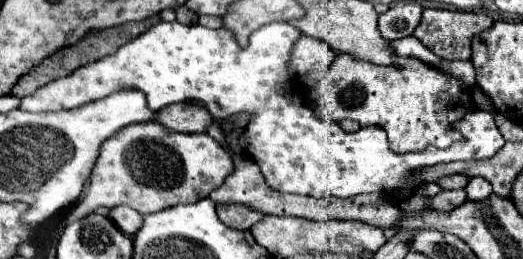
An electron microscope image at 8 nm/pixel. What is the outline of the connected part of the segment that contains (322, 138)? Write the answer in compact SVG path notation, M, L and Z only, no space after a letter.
M160 20L158 24L150 26L144 34L140 34L138 38L122 44L114 54L108 54L106 58L90 62L88 66L80 66L72 74L64 78L56 78L44 84L34 94L24 96L20 100L20 110L26 110L26 112L66 110L66 108L76 108L80 104L104 98L118 88L138 88L146 92L148 104L152 106L152 110L160 110L174 102L198 100L210 110L210 114L216 120L224 118L230 112L252 112L252 120L246 128L246 134L248 134L248 140L254 140L252 144L254 160L258 162L266 182L274 190L290 192L290 194L304 194L312 198L328 198L328 196L350 198L350 196L364 194L364 192L396 194L396 190L406 184L408 174L414 170L420 170L424 166L438 164L438 162L486 160L486 158L492 158L504 146L506 140L498 132L494 124L494 116L484 110L470 110L468 114L464 114L464 118L452 124L452 130L460 132L464 140L454 142L450 148L442 150L430 144L422 152L406 152L406 154L396 154L386 140L386 132L378 126L364 126L358 132L344 132L338 124L316 118L302 100L304 92L300 90L298 80L292 80L288 76L290 50L298 38L300 38L300 30L296 30L292 24L272 22L268 26L262 26L250 36L248 48L240 48L236 40L232 38L232 34L224 28L212 30L200 24L186 26L176 20L174 22Z

